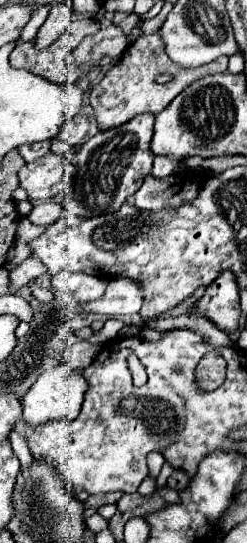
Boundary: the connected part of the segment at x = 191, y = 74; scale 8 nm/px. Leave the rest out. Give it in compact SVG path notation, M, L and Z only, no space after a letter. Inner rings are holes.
M158 33L148 35L148 37L138 37L134 43L130 43L126 47L120 61L106 71L102 81L98 81L90 89L88 99L90 99L94 117L96 117L100 129L118 127L140 113L160 113L188 85L192 85L194 81L198 81L206 75L224 73L228 67L228 57L218 57L218 61L214 61L210 65L202 65L198 69L182 69L170 61L170 57L160 49L160 43L162 41L160 41ZM158 75L170 75L170 81L158 83L156 81Z

